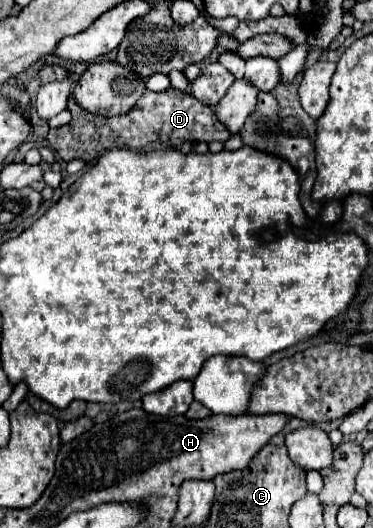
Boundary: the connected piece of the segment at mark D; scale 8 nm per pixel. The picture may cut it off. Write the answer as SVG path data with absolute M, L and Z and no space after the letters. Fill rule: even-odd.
M173 87L161 93L145 91L129 113L117 117L97 117L87 113L85 109L79 109L79 105L69 105L69 111L73 113L71 123L51 129L47 135L47 141L63 161L83 159L87 163L93 163L113 147L145 149L149 143L157 143L159 147L177 149L185 141L227 141L227 137L231 135L211 107L195 101L195 97L191 97L189 93Z

